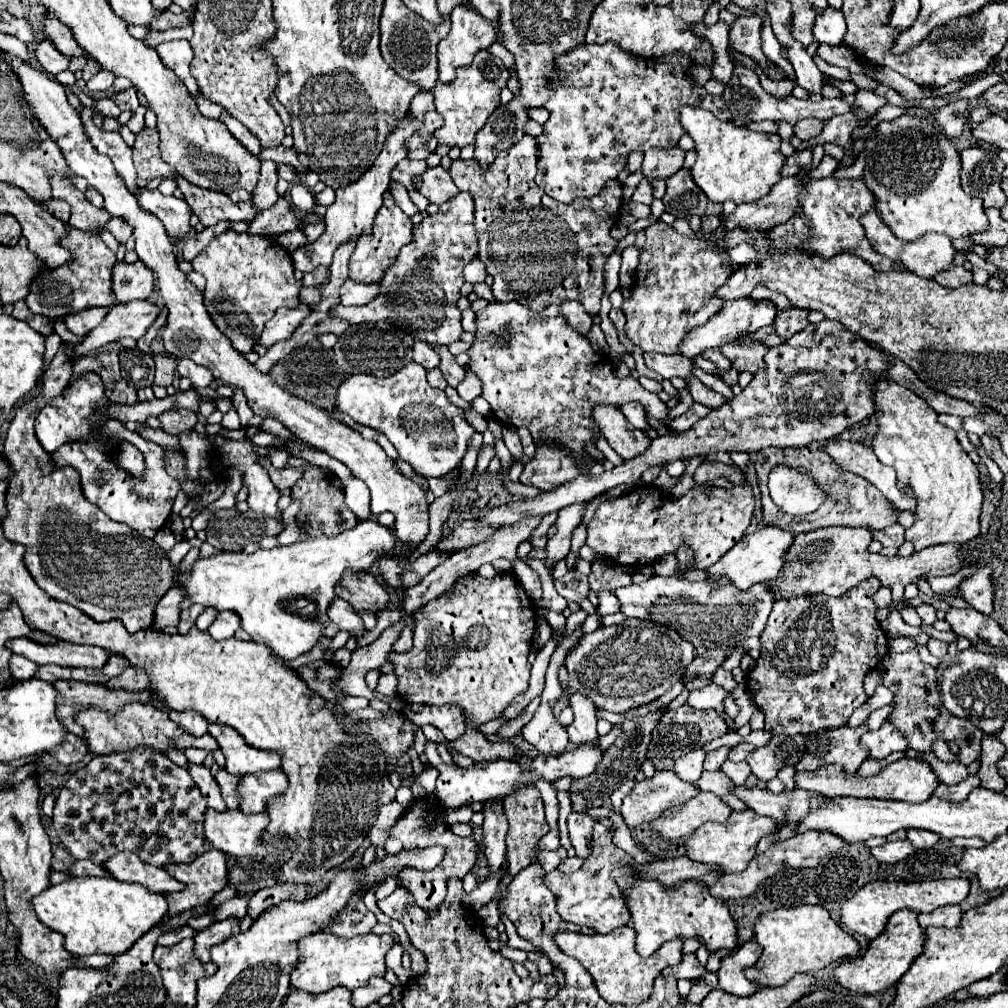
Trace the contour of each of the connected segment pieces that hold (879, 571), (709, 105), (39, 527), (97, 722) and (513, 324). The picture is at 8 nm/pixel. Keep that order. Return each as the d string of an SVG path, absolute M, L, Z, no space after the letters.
M829 527L829 529L817 529L817 531L795 535L793 545L789 547L789 551L785 551L785 569L781 569L775 581L767 581L767 585L769 589L773 589L777 599L789 599L793 595L805 597L805 595L819 595L819 593L839 597L845 591L853 589L859 581L875 576L881 581L883 587L889 587L893 591L893 601L901 605L903 621L907 625L921 625L919 615L903 605L905 585L917 581L919 576L925 576L925 573L929 573L929 577L953 575L961 569L965 561L965 557L959 551L959 545L937 545L937 547L923 549L919 553L913 552L907 557L898 555L889 557L869 553L867 551L869 543L871 543L871 529L867 527L859 527L859 529Z
M611 41L605 45L579 45L569 53L557 55L557 77L561 77L561 81L551 85L553 97L545 103L549 119L545 123L545 131L537 137L539 159L535 183L549 197L561 203L571 203L575 197L593 197L603 189L605 181L617 179L631 151L647 151L651 147L669 149L679 143L685 133L677 117L683 105L701 105L717 115L717 119L729 121L725 101L721 101L721 97L711 97L703 87L693 85L687 79L691 65L693 61L689 61L689 57L677 57L677 53L673 57L665 57L665 61L641 61L641 57L625 53Z
M61 345L55 359L51 361L45 375L45 387L43 395L37 395L29 403L17 409L15 419L9 425L9 433L5 439L5 451L3 457L7 459L13 475L7 483L7 517L3 521L5 537L13 543L25 545L25 567L37 579L37 585L53 599L65 601L81 611L85 611L89 617L97 621L105 619L119 619L125 623L129 631L141 631L147 629L153 623L153 609L157 601L165 595L167 589L173 587L175 569L173 563L165 557L165 551L149 539L143 537L129 537L125 533L123 523L111 521L101 509L97 509L93 503L89 503L83 497L81 485L79 485L79 473L71 467L63 467L59 471L53 471L49 475L41 475L41 467L49 461L49 453L39 445L33 423L41 407L51 399L57 397L71 381L71 363L69 363L69 345Z
M129 703L125 705L121 711L117 711L115 715L109 715L97 707L89 707L85 711L77 713L77 723L83 727L83 741L87 743L87 747L95 753L95 755L107 755L107 753L115 753L115 751L125 751L125 749L133 749L137 745L149 745L153 747L154 752L163 753L165 747L181 748L186 750L189 747L214 752L219 749L217 741L213 737L203 735L203 737L194 737L184 731L179 726L174 726L165 709L159 709L151 703Z
M517 301L489 303L485 309L477 313L477 333L475 333L475 343L469 349L469 355L471 355L469 369L483 381L483 397L491 405L493 415L503 425L527 427L535 443L539 443L539 439L543 437L551 437L557 439L561 445L569 447L571 451L585 453L583 451L585 443L595 441L591 431L595 427L591 409L597 403L609 403L621 407L623 403L639 401L649 417L659 419L663 423L671 421L667 417L667 405L659 401L655 393L643 389L643 385L633 377L619 379L613 375L611 361L603 355L595 355L589 341L583 335L579 335L561 315L559 305L549 305L533 315L531 309L519 305Z

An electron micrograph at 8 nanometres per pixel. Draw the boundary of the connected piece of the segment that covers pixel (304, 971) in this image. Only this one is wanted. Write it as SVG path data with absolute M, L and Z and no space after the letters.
M315 933L299 941L299 963L291 973L291 985L309 993L325 993L337 985L347 987L349 991L365 985L369 977L385 975L385 955L393 947L391 935L367 933L353 939L341 939L333 933Z

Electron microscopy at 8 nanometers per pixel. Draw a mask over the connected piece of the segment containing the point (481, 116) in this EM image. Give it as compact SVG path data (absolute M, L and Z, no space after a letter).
M479 51L471 65L457 69L457 77L453 83L447 83L447 85L437 83L433 89L435 107L445 119L445 125L435 133L439 145L463 149L465 145L475 143L475 133L501 105L499 93L507 85L507 81L509 81L509 71L505 69L503 61L499 57L493 57L489 51Z

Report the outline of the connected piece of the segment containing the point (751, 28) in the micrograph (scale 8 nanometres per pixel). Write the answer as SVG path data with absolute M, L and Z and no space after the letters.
M739 15L729 31L729 43L733 51L751 57L769 79L787 79L783 71L779 71L761 51L761 29L763 17L761 15Z

